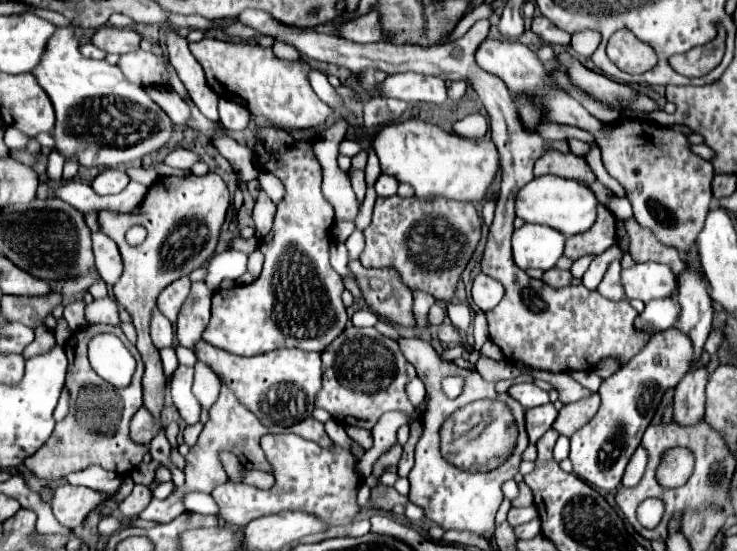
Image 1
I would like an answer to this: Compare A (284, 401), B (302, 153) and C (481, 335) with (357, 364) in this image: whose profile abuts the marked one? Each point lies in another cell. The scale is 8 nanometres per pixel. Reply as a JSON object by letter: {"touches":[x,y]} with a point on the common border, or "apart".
{"A":{"touches":[321,380]},"B":{"touches":[335,338]},"C":"apart"}

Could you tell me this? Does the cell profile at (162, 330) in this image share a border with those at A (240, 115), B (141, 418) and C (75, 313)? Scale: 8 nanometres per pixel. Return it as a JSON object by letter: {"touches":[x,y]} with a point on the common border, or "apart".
{"A":"apart","B":"apart","C":"apart"}

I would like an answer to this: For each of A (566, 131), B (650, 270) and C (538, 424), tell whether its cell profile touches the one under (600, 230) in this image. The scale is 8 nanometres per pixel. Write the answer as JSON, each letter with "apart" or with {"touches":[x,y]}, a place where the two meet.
{"A":"apart","B":"apart","C":"apart"}

